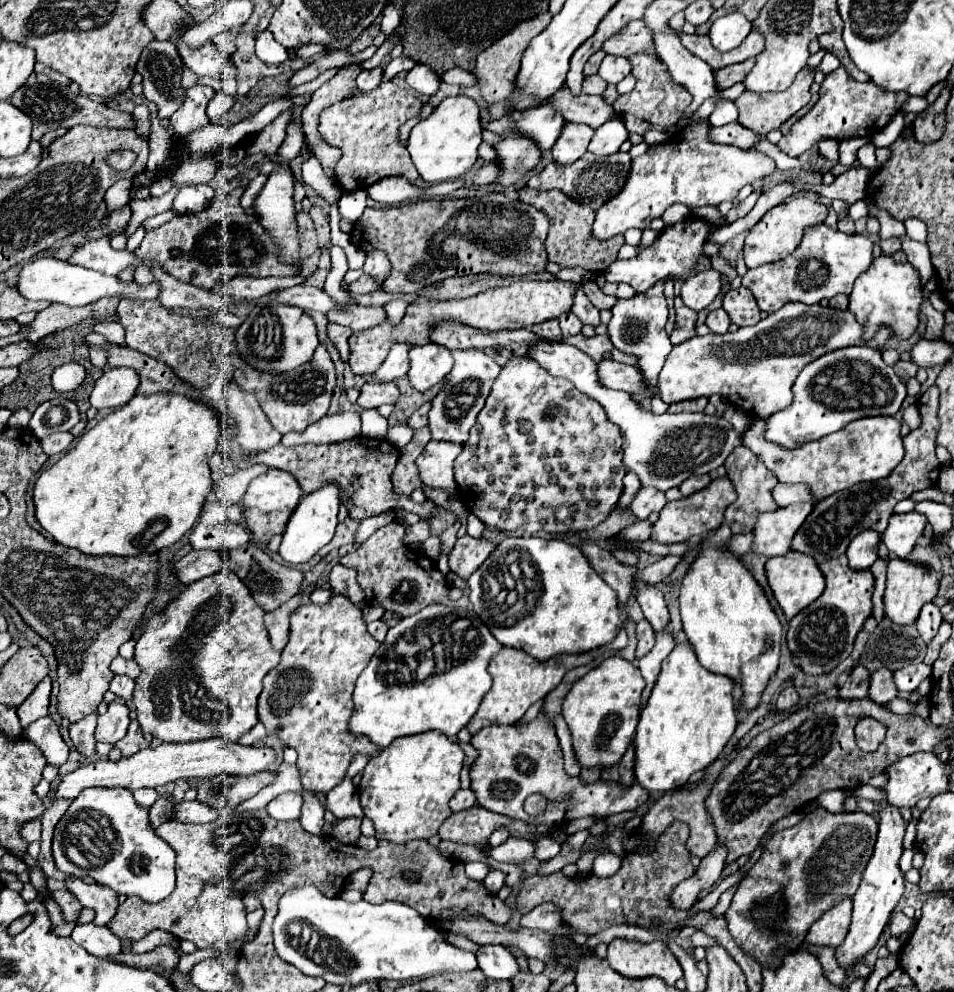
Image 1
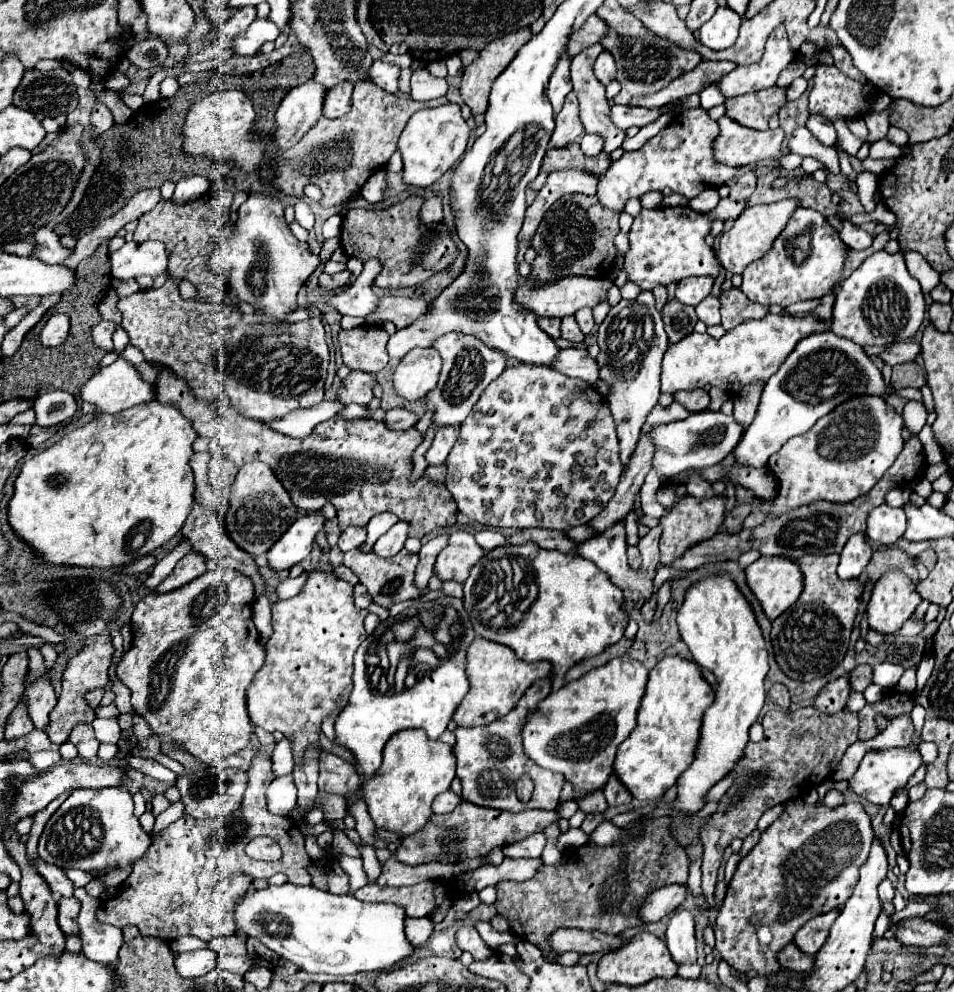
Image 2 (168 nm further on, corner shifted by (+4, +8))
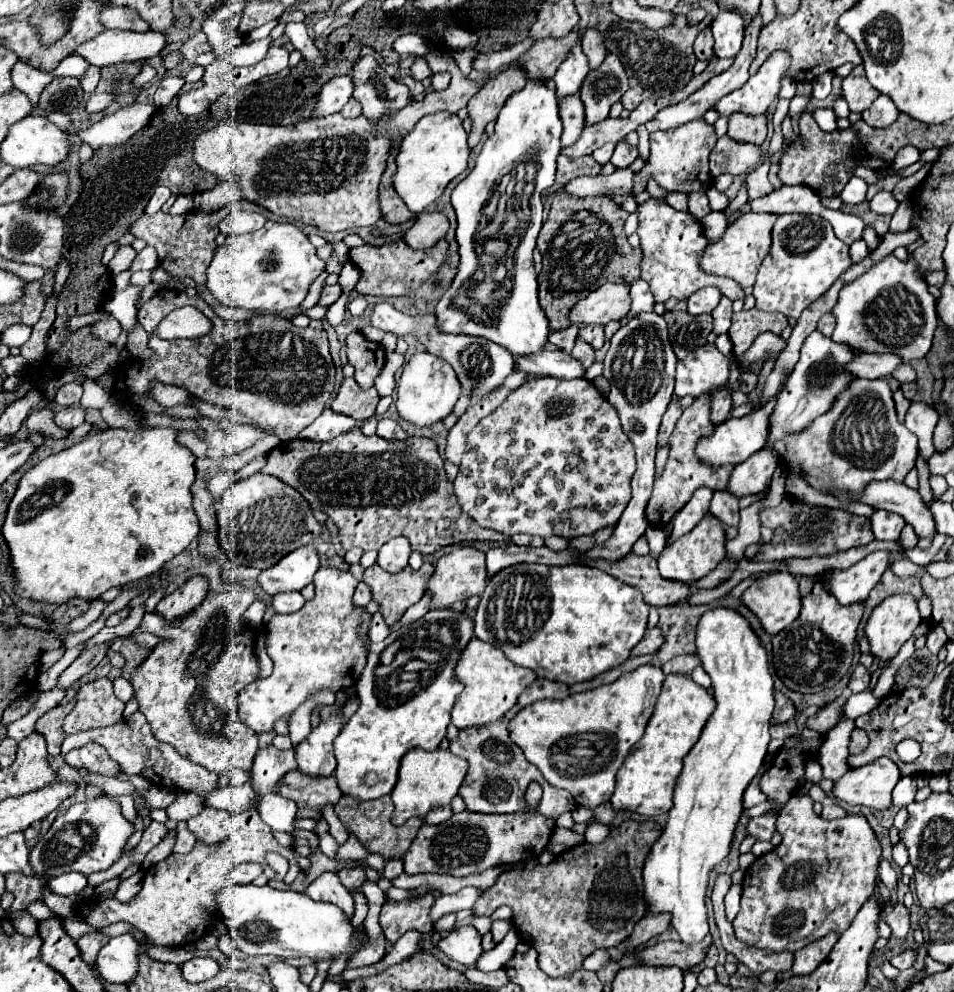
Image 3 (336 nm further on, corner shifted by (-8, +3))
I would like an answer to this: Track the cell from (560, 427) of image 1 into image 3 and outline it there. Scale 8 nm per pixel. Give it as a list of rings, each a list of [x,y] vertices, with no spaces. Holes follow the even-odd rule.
[[[532,378],[524,382],[520,388],[516,388],[502,406],[498,406],[492,414],[480,420],[480,424],[468,434],[468,444],[466,452],[460,462],[460,472],[454,480],[454,492],[458,496],[458,504],[462,510],[482,528],[490,528],[496,532],[502,532],[506,536],[514,534],[530,534],[530,536],[562,536],[562,538],[576,538],[576,536],[586,536],[594,534],[602,528],[614,526],[618,518],[622,516],[626,504],[632,498],[630,490],[630,480],[636,470],[636,458],[634,458],[634,446],[630,444],[628,436],[622,432],[618,414],[614,412],[614,406],[602,396],[594,384],[586,378],[574,378],[574,380],[560,380],[560,378]]]

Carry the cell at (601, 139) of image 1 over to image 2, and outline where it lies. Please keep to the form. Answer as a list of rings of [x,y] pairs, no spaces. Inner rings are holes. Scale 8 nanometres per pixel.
[[[584,135],[582,137],[582,141],[580,141],[580,147],[582,147],[582,151],[586,153],[586,155],[598,155],[598,153],[602,153],[602,149],[604,149],[604,139],[602,139],[602,135]]]

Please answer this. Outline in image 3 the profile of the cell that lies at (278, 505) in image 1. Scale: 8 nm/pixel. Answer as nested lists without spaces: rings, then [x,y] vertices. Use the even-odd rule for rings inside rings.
[[[258,472],[246,480],[236,480],[222,494],[218,510],[218,542],[234,564],[266,570],[296,548],[310,544],[316,536],[320,536],[320,522],[310,512],[308,502],[298,490],[274,476]]]

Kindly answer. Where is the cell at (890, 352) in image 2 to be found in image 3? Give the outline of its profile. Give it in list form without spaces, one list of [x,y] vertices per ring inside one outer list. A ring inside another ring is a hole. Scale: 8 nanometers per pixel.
[[[856,354],[844,370],[856,378],[876,380],[888,376],[898,364],[902,364],[902,360],[894,354]]]

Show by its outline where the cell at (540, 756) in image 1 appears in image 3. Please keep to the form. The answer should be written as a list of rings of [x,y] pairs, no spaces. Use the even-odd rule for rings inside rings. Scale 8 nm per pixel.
[[[534,680],[518,698],[516,706],[512,710],[508,710],[502,720],[494,722],[494,724],[486,724],[486,726],[470,726],[470,728],[462,728],[458,732],[458,736],[450,742],[450,752],[466,758],[468,760],[468,774],[460,786],[458,796],[462,796],[462,800],[466,802],[466,810],[470,812],[482,812],[482,814],[508,814],[508,812],[518,812],[524,808],[524,792],[528,788],[530,782],[538,782],[544,790],[538,812],[542,812],[548,818],[558,818],[562,812],[566,810],[574,810],[574,802],[572,796],[568,792],[562,792],[550,784],[546,784],[546,780],[542,780],[542,774],[530,764],[526,762],[526,758],[522,756],[522,750],[510,740],[506,726],[508,722],[528,704],[538,702],[538,700],[564,700],[568,698],[568,686],[566,684],[558,684],[558,682],[550,682],[550,680]]]

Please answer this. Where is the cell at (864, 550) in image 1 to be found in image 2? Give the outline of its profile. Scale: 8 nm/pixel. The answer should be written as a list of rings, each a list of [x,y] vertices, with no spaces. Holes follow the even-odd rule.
[[[866,533],[852,535],[840,555],[840,565],[838,565],[840,579],[860,577],[860,573],[864,571],[864,567],[870,561],[870,557],[872,557],[872,547],[868,545]]]

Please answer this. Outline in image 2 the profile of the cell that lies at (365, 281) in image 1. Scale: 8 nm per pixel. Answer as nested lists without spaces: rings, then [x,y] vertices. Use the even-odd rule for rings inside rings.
[[[346,269],[342,273],[336,273],[336,275],[328,275],[328,273],[322,273],[320,275],[320,287],[324,289],[338,289],[338,287],[346,287],[348,281],[350,281],[352,273]]]

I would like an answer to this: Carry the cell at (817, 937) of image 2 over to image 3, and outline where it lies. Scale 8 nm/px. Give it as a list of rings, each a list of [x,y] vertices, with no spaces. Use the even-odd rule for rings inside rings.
[[[832,932],[824,940],[818,940],[814,944],[808,944],[806,948],[798,950],[794,954],[794,966],[792,966],[790,972],[794,976],[804,976],[804,974],[814,972],[826,960],[826,956],[830,954],[830,950],[836,944],[836,940],[838,940],[838,936],[834,936],[834,932]]]

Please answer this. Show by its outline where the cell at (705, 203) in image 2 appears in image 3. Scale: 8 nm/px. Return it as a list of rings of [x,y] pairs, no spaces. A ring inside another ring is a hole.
[[[692,192],[692,194],[688,194],[688,212],[694,214],[696,220],[702,220],[702,218],[710,212],[706,194],[702,194],[702,192]]]

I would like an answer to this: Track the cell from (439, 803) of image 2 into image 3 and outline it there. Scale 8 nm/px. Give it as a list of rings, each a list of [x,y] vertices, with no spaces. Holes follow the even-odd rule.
[[[442,806],[442,808],[430,810],[424,820],[426,820],[426,824],[442,824],[442,822],[446,822],[450,816],[452,816],[450,806]]]

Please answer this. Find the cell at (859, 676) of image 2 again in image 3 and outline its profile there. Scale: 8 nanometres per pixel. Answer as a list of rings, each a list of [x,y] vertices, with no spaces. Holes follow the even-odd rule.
[[[858,664],[858,666],[854,668],[854,672],[850,674],[848,688],[850,688],[854,694],[858,694],[858,692],[864,692],[868,686],[870,686],[870,674],[868,674],[868,670],[866,670],[862,664]]]

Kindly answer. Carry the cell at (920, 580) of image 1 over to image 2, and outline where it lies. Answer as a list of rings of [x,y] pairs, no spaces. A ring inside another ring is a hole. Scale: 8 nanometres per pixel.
[[[900,569],[886,571],[872,589],[866,613],[868,623],[878,633],[896,633],[922,603],[916,583]]]

